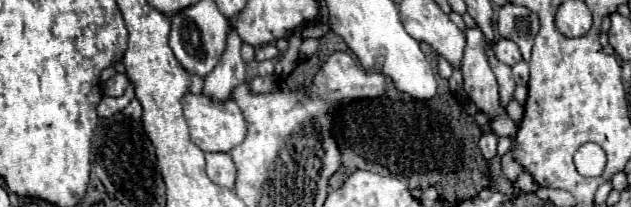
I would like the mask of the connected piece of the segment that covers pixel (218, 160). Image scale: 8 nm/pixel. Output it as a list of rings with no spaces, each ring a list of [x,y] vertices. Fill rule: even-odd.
[[[206,154],[206,174],[214,184],[234,188],[236,166],[228,154]]]

